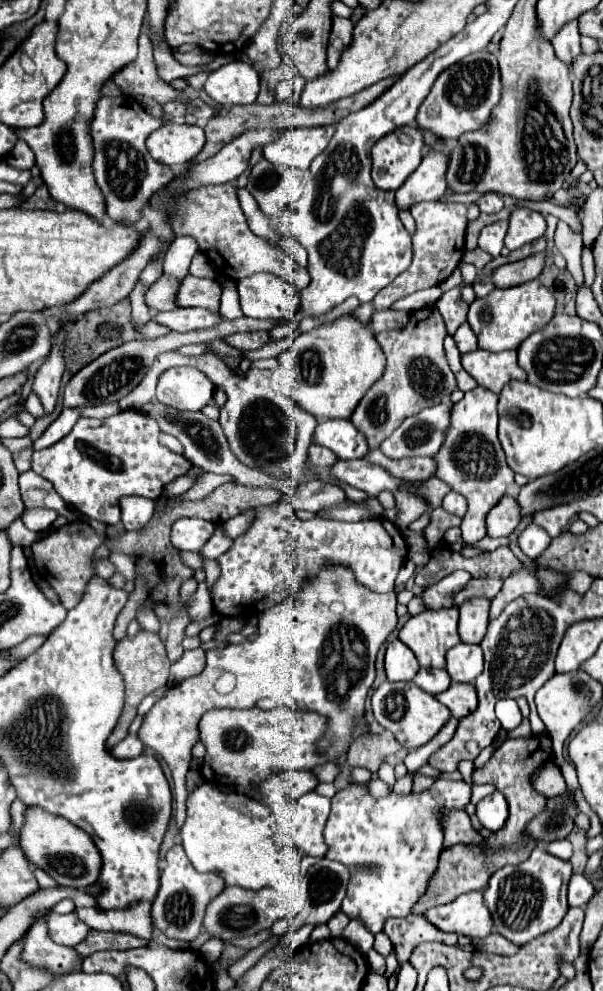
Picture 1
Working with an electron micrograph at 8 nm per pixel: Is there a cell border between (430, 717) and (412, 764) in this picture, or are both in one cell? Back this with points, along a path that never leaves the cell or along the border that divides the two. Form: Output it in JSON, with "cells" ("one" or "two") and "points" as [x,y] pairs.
{"cells":"two","points":[[408,751],[430,742],[451,717]]}

